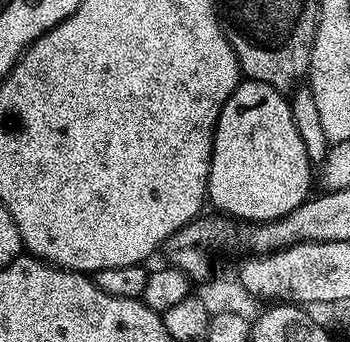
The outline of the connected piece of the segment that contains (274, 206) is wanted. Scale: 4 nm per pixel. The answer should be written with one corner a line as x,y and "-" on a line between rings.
241,80
235,91
230,95
230,99
226,99
226,103
222,107
220,118
216,124
216,134
212,140
212,162
210,163
210,175
208,176
207,200
210,205
216,208
213,210
219,211
240,223
276,221
280,217
290,215
290,211
294,211
294,207
298,207
303,201
309,200
310,192
308,193
308,188
311,187
312,181
314,185
314,166
308,160
306,143
302,143
302,135
298,135
298,127
294,127
294,115
292,114
289,98
281,90
270,87
261,81

